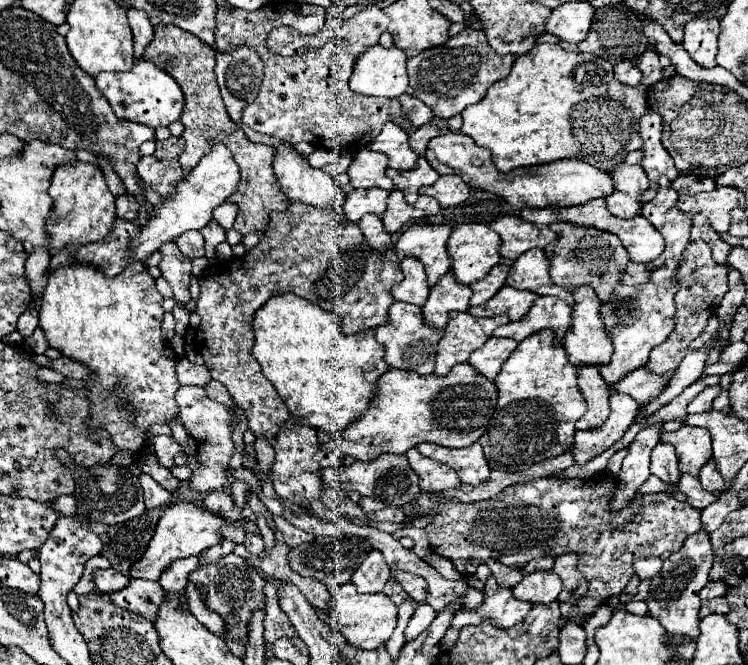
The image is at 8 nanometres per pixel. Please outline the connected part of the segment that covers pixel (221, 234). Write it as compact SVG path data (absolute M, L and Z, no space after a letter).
M211 221L199 233L205 237L205 257L215 259L215 247L225 241L225 229L219 223Z

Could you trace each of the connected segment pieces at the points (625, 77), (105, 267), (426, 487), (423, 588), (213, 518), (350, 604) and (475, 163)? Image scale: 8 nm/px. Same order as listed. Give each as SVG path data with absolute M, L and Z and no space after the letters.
M631 61L617 63L613 67L613 71L615 71L615 79L621 81L621 83L625 83L625 85L639 85L641 83L641 71Z
M115 219L115 227L107 239L87 243L75 253L77 261L99 267L105 275L119 275L131 265L131 241L139 235L139 223L127 219Z
M409 449L407 451L407 459L409 459L411 469L419 477L421 491L427 491L427 493L443 493L443 491L459 489L461 487L461 481L459 481L457 473L451 467L441 465L441 463L437 463L433 459L423 457L417 449Z
M393 571L391 573L401 585L403 589L417 601L417 603L425 603L427 599L427 581L419 575L411 575L411 573L401 573L401 571Z
M181 501L181 503L173 503L171 507L165 507L157 529L151 537L151 543L147 547L147 551L143 553L143 557L139 561L135 561L129 567L129 579L149 579L149 581L157 581L161 577L163 571L169 569L169 565L177 559L185 559L191 555L199 555L201 551L217 545L223 537L219 533L219 529L227 525L227 521L223 521L221 517L209 513L203 507L197 507L189 501Z
M345 583L333 591L331 607L333 607L329 617L331 629L339 631L349 645L359 649L377 649L393 635L393 629L397 625L397 607L385 593L361 595L355 591L353 583Z
M447 131L445 135L433 137L427 145L425 157L429 165L439 175L461 175L471 187L491 191L499 197L503 197L509 205L515 209L523 207L551 207L551 205L583 205L597 197L609 197L613 193L613 177L609 171L601 171L591 167L589 163L581 159L561 159L557 163L549 165L535 165L535 167L519 167L509 173L497 171L497 167L491 163L491 153L487 149L481 149L475 145L475 141L469 135Z

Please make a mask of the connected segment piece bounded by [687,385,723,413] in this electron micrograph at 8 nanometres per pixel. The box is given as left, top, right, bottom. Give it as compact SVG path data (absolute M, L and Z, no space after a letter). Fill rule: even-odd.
M721 385L705 387L705 389L687 405L687 411L689 411L689 413L703 413L703 411L709 411L711 405L713 405L713 399L719 397L721 393L723 393L723 387L721 387Z

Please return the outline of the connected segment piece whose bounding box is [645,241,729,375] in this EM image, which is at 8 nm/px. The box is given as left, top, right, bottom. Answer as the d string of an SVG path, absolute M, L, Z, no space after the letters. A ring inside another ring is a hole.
M699 241L699 243L689 243L687 249L683 251L683 261L679 265L677 271L677 279L681 283L681 289L675 293L675 303L677 303L677 325L671 331L671 335L667 337L665 343L661 343L659 347L653 347L651 357L645 365L645 369L649 373L655 375L665 375L665 373L673 373L681 359L687 353L689 343L705 329L707 319L717 311L719 301L723 299L728 291L728 273L729 268L724 265L717 264L713 257L710 247L707 243Z

